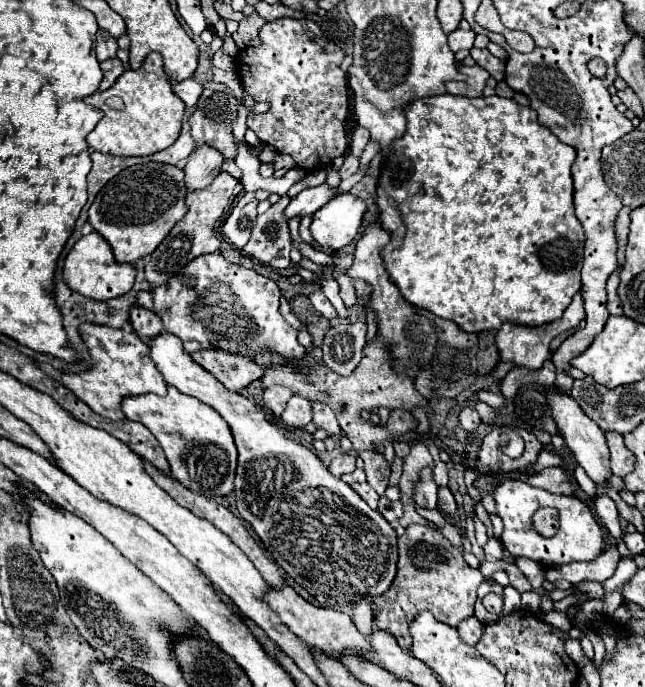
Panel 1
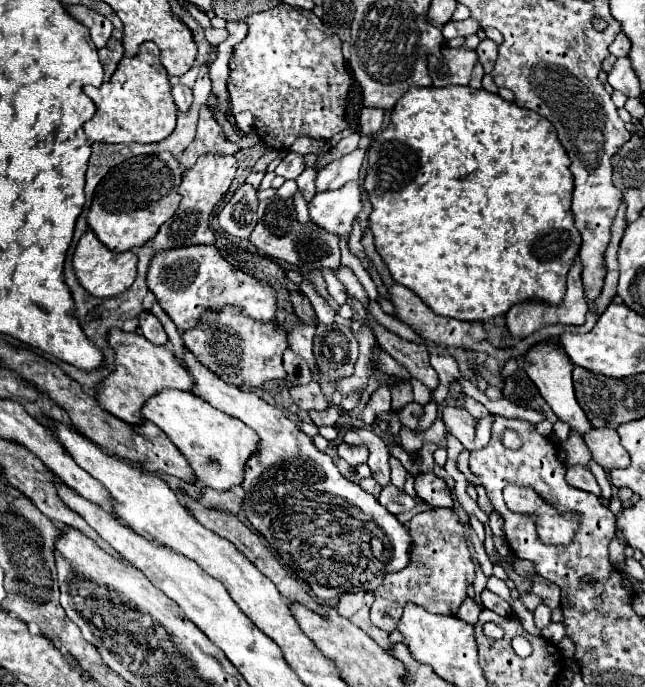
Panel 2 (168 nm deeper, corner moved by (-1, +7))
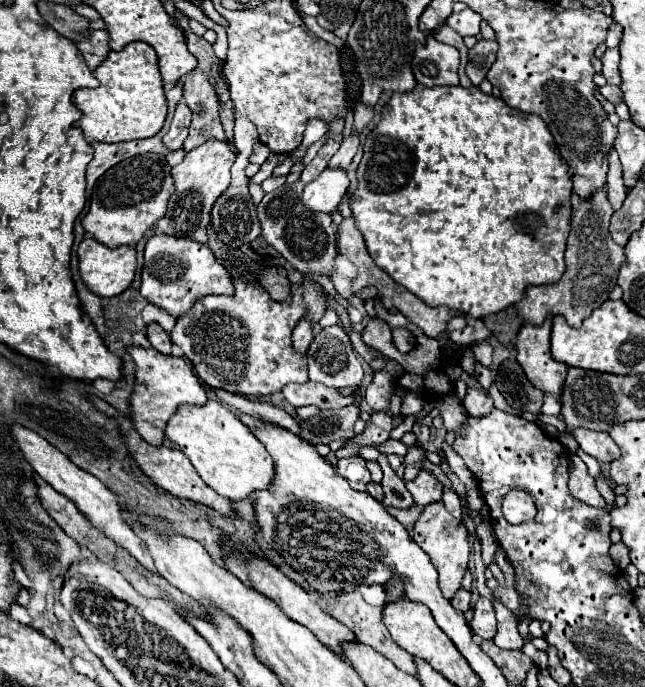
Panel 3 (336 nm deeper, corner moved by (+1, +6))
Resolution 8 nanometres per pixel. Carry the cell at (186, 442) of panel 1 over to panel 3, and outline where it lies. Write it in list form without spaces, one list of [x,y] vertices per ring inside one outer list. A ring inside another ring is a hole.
[[[208,400],[204,406],[178,406],[170,416],[164,434],[188,456],[200,478],[220,496],[230,500],[244,500],[254,490],[268,488],[274,476],[274,460],[262,442],[228,406],[216,400]]]

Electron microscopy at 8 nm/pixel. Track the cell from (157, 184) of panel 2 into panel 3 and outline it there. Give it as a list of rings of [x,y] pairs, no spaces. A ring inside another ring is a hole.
[[[142,154],[128,158],[112,166],[94,184],[90,210],[82,220],[88,234],[100,240],[108,248],[136,246],[144,238],[146,230],[152,228],[168,210],[168,200],[174,192],[170,164],[160,154]]]

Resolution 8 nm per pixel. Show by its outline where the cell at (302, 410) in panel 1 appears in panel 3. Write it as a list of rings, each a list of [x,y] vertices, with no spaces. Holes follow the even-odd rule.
[[[304,382],[304,384],[286,384],[282,388],[284,398],[294,406],[318,406],[318,408],[344,408],[354,402],[352,396],[342,396],[336,388],[328,388],[318,382]]]

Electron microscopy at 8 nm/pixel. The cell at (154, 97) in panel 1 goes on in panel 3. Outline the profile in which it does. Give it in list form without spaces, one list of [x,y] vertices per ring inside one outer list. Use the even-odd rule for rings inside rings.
[[[144,42],[128,44],[120,52],[110,52],[110,56],[94,70],[100,86],[94,90],[76,90],[72,100],[82,110],[82,118],[76,122],[82,128],[88,142],[124,142],[150,138],[164,126],[168,104],[162,88],[162,78],[158,72],[158,58],[152,46]]]

